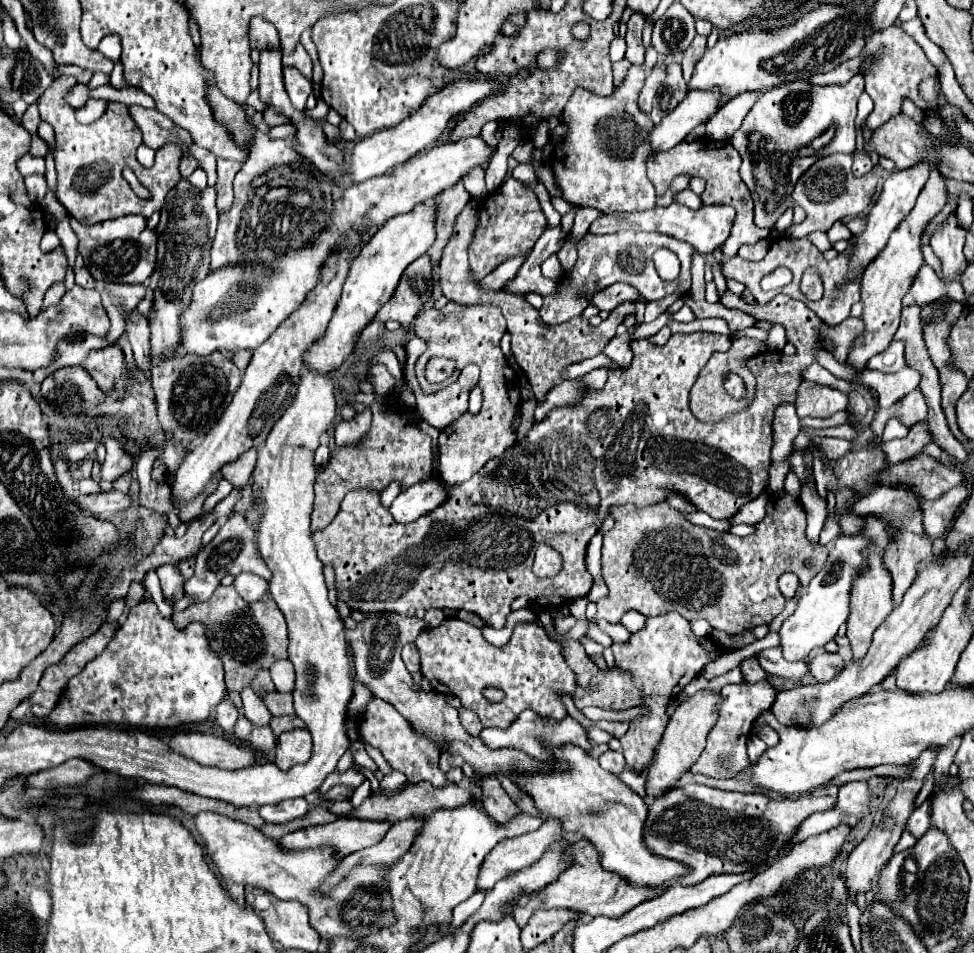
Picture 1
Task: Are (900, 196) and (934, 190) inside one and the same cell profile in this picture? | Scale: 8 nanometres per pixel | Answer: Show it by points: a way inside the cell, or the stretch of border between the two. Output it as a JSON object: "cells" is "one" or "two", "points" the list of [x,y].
{"cells":"two","points":[[867,269],[870,262],[886,247],[892,232],[896,230],[900,222],[908,216],[916,205],[916,200],[928,181],[931,165]]}

